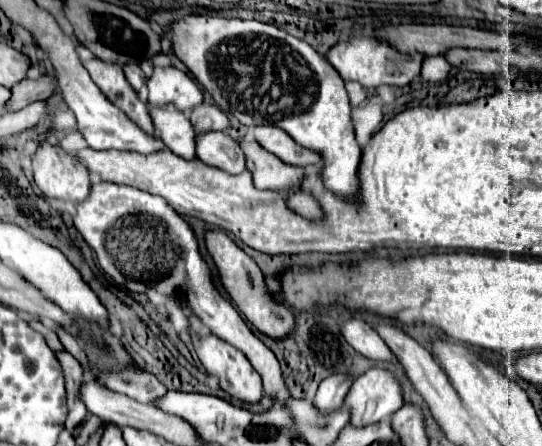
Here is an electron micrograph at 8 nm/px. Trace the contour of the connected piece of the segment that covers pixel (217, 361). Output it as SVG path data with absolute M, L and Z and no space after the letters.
M194 334L196 336L196 354L202 362L202 366L206 368L208 374L214 374L220 378L220 388L224 392L228 392L230 396L244 400L244 402L258 402L264 394L262 390L262 378L260 374L252 368L250 360L244 356L244 352L240 352L238 348L234 348L232 344L226 344L222 338L218 338L216 334Z

